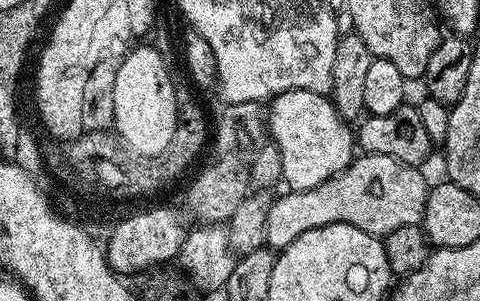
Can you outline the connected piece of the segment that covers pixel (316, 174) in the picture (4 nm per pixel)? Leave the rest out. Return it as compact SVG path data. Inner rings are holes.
M291 89L276 94L266 109L267 127L272 132L270 141L281 152L282 181L289 190L318 187L354 160L353 130L323 93Z

